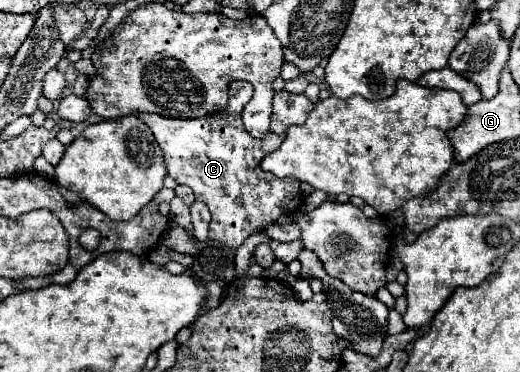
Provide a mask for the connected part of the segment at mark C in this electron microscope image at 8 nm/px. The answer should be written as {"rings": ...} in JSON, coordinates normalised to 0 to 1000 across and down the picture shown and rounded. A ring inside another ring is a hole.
{"rings":[[[450,218],[442,226],[437,301],[431,306],[392,312],[392,317],[377,317],[377,323],[338,323],[338,317],[312,317],[304,306],[265,306],[281,328],[281,339],[296,355],[296,366],[315,409],[315,430],[323,441],[323,468],[342,495],[365,500],[377,538],[385,538],[400,554],[400,565],[408,575],[404,624],[400,624],[404,645],[419,645],[450,672],[462,667],[477,634],[504,624],[515,602],[527,602],[542,575],[558,575],[558,570],[565,575],[577,565],[577,554],[581,554],[577,489],[569,478],[535,478],[519,462],[508,462],[500,452],[500,435],[512,414],[527,409],[542,387],[542,371],[550,371],[550,349],[565,333],[588,328],[596,296],[604,290],[604,274],[596,274],[585,253],[554,253],[550,242],[531,247],[519,355],[504,376],[492,376],[473,355],[473,344],[465,333],[465,312],[462,312],[465,280],[477,280],[483,263],[485,228],[469,218]]]}

